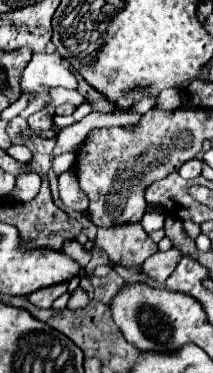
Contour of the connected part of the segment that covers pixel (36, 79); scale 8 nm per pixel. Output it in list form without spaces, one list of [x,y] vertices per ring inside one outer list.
[[[34,53],[34,57],[30,59],[28,67],[22,73],[20,79],[22,91],[36,91],[38,99],[30,101],[30,105],[20,113],[20,117],[28,119],[32,113],[40,111],[48,101],[50,95],[48,91],[52,87],[66,87],[66,89],[76,89],[78,81],[74,77],[74,73],[70,71],[68,63],[58,55],[58,53]]]

